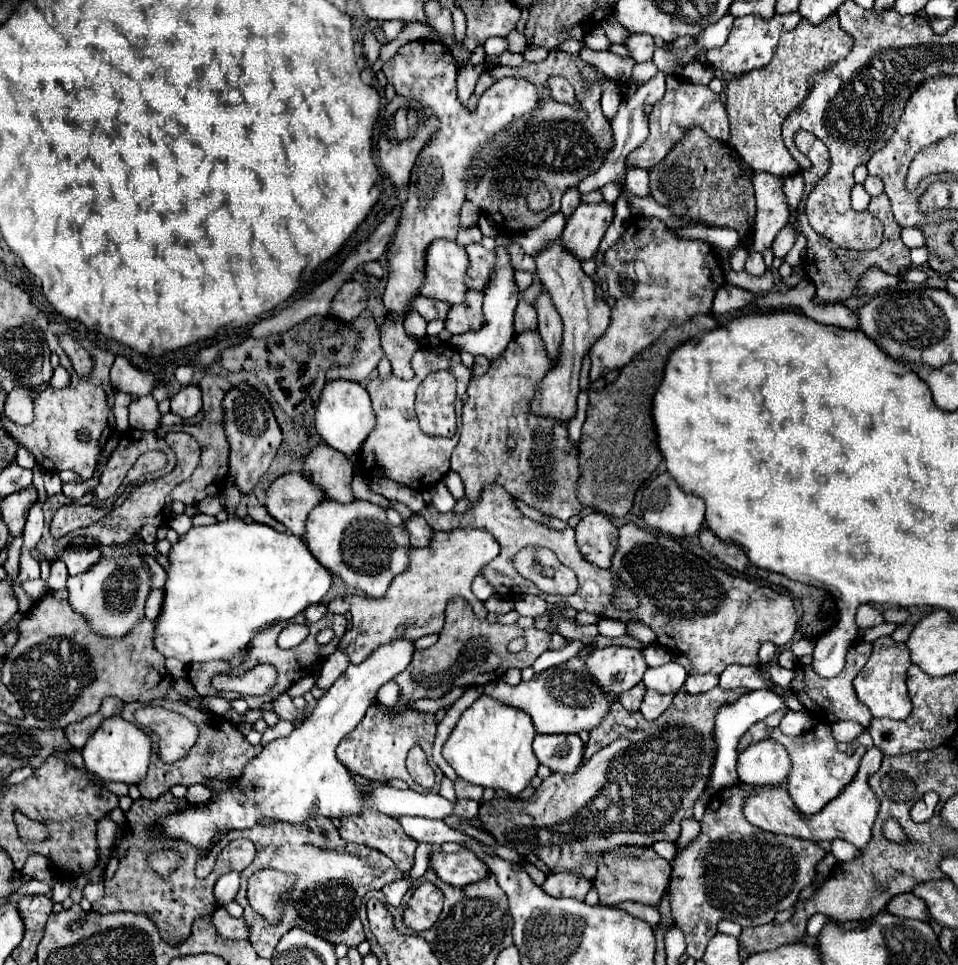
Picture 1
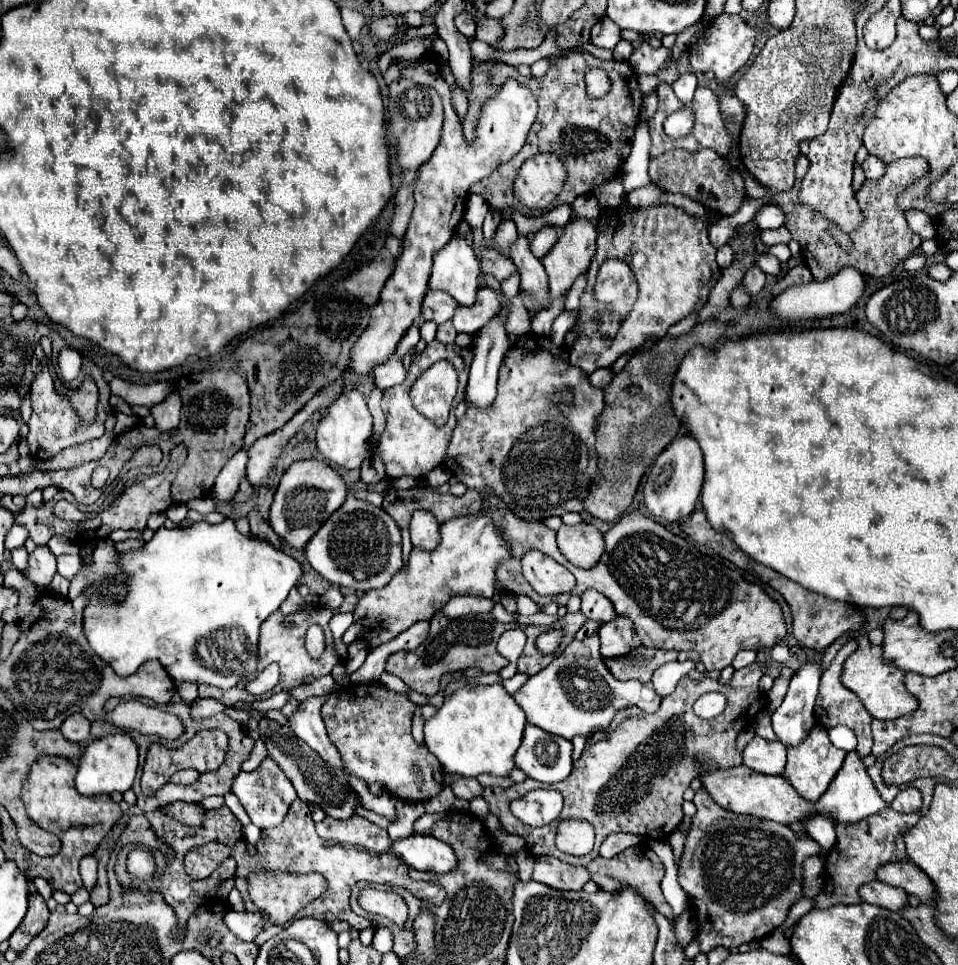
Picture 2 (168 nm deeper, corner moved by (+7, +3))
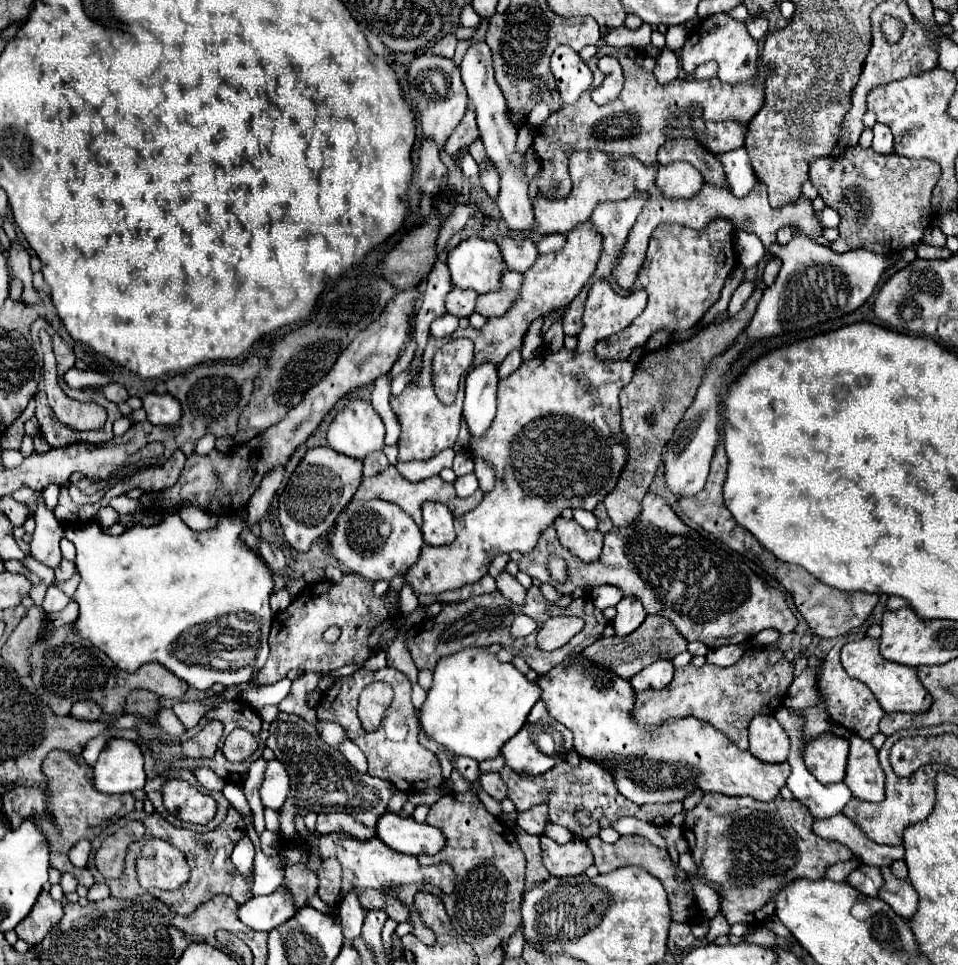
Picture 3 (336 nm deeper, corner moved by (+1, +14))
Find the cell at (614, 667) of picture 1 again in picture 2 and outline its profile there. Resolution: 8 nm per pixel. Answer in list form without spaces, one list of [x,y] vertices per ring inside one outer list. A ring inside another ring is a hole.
[[[616,617],[610,623],[604,623],[600,627],[600,643],[602,643],[602,657],[604,659],[616,659],[630,655],[634,649],[642,647],[640,637],[634,631],[632,621],[626,617]]]

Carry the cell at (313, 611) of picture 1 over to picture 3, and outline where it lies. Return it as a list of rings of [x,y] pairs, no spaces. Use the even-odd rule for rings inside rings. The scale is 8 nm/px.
[[[286,588],[276,590],[276,592],[270,596],[270,608],[272,608],[274,614],[276,614],[276,612],[282,612],[290,602],[292,602],[292,598],[290,598],[290,594],[288,594]]]

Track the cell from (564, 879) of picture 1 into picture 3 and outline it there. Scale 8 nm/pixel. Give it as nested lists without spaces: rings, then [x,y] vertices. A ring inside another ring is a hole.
[[[542,836],[540,844],[544,866],[552,876],[578,876],[592,864],[592,854],[584,840],[558,844],[552,838]]]

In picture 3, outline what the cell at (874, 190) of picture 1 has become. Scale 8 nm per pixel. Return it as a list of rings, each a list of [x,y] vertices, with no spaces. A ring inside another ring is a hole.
[[[876,122],[876,126],[874,126],[872,148],[880,154],[890,154],[892,152],[892,132],[890,132],[890,128],[886,128],[880,122]]]

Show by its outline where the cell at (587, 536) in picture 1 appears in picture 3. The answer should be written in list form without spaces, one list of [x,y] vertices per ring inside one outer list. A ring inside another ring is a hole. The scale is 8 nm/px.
[[[556,518],[554,528],[558,534],[558,540],[564,548],[570,550],[578,560],[582,562],[594,562],[602,554],[602,532],[598,530],[584,530],[576,520]]]

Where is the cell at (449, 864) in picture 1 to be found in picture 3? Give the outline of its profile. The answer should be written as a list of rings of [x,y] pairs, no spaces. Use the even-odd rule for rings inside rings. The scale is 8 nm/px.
[[[386,812],[376,824],[378,838],[402,854],[436,854],[446,844],[444,834],[428,824],[418,824],[410,816]]]

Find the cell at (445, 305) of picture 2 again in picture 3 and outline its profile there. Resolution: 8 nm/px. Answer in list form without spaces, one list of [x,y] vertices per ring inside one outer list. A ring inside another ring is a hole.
[[[452,288],[452,292],[446,298],[446,308],[450,314],[458,318],[468,318],[474,314],[478,294],[474,290],[462,290],[462,288]]]

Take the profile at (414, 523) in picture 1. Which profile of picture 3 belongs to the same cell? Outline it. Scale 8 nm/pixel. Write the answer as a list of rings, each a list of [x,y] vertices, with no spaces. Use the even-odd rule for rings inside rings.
[[[426,502],[422,506],[424,512],[424,524],[422,524],[422,534],[424,542],[430,546],[444,546],[454,542],[454,516],[444,504],[436,502]]]

